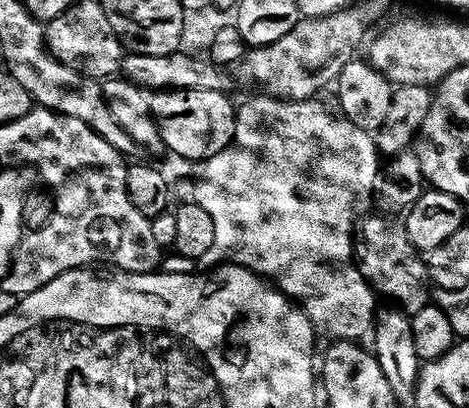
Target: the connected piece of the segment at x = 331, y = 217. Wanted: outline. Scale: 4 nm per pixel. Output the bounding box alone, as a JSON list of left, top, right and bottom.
[192,93,381,341]

